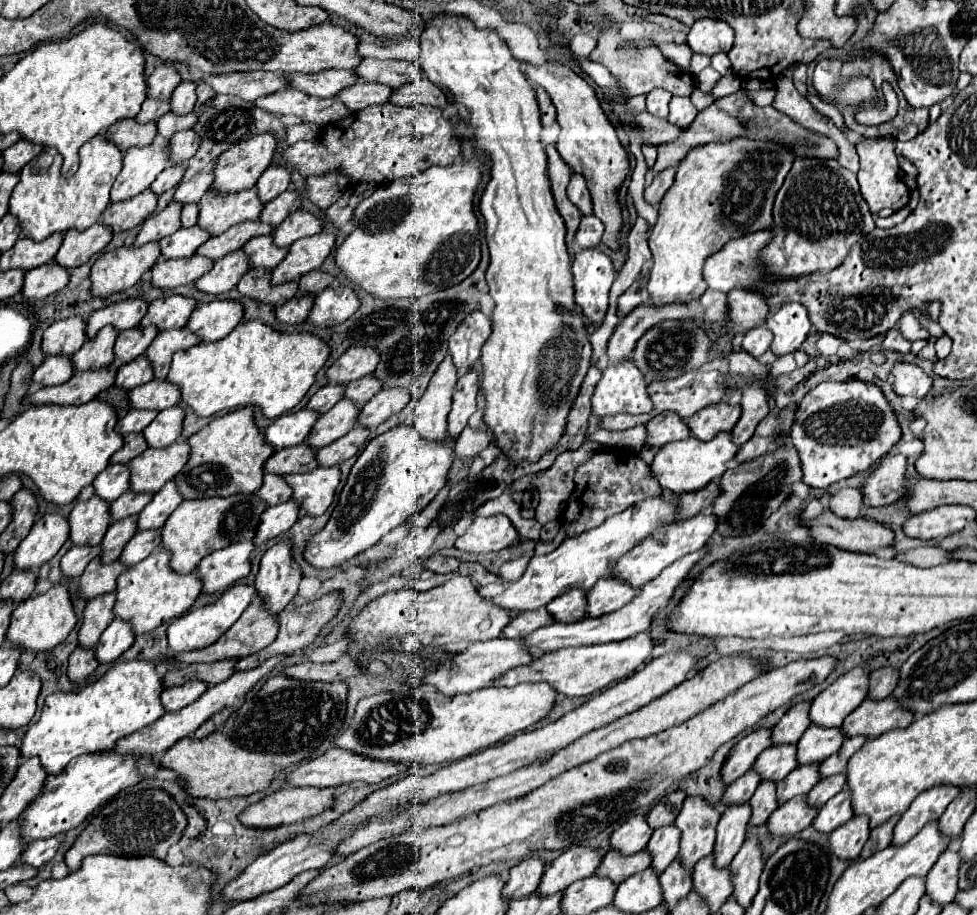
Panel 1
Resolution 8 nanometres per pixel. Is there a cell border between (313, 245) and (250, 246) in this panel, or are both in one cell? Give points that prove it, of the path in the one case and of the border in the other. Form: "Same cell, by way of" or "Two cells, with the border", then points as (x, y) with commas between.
Two cells, with the border (271, 271), (276, 266), (278, 266), (278, 264), (286, 257), (288, 249)

